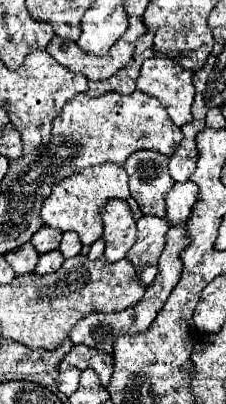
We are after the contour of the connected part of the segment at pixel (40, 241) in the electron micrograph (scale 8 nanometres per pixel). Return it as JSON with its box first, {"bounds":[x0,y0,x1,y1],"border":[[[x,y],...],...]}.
{"bounds":[32,225,62,255],"border":[[[44,225],[44,227],[32,237],[32,243],[34,243],[36,251],[42,255],[42,253],[48,253],[48,251],[58,249],[60,239],[62,239],[62,231],[54,231],[54,227],[46,227],[46,225]]]}

